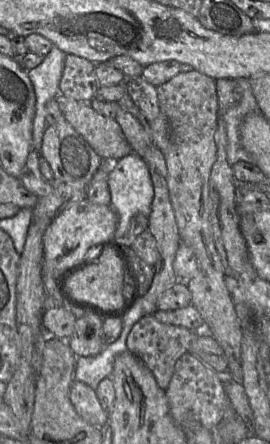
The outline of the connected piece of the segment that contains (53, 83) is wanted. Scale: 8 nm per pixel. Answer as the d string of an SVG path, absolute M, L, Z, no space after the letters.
M53 47L38 67L27 71L36 93L36 105L39 105L39 108L46 108L47 102L60 94L59 83L66 56L66 53Z

